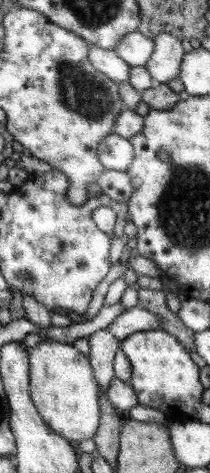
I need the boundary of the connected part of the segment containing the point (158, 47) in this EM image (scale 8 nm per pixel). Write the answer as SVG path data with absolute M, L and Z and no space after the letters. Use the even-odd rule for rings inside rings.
M158 33L154 37L152 54L143 67L151 75L154 83L167 84L180 74L184 50L180 40L168 33Z

